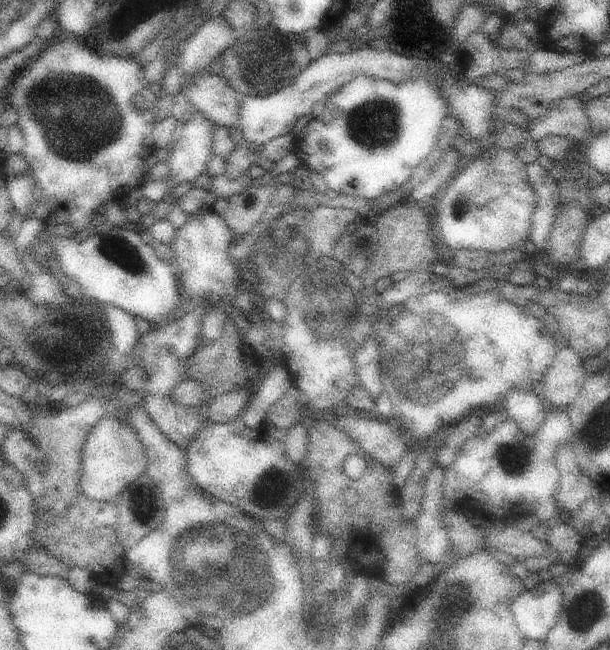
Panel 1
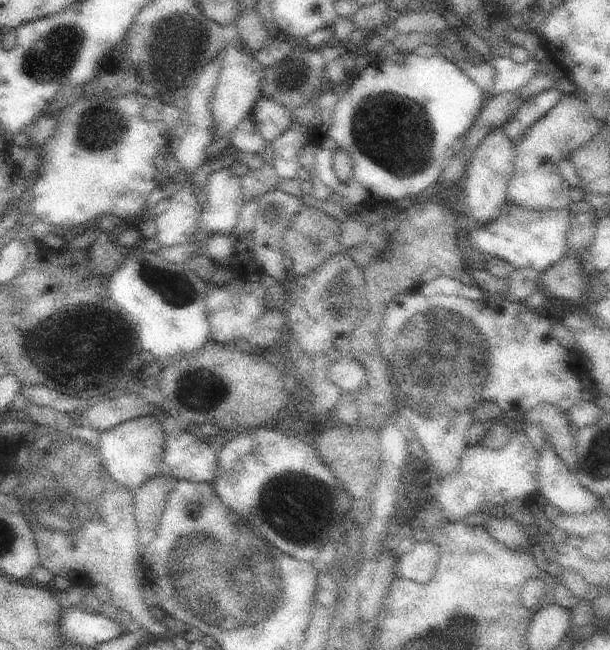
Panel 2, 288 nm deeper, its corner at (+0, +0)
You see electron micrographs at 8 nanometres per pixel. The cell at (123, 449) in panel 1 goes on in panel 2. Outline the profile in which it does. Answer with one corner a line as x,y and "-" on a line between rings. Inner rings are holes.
143,416
133,418
129,422
123,422
115,426
113,430
101,432
99,436
99,450
103,458
103,466
113,482
127,490
137,490
147,480
155,478
163,470
163,454
165,454
165,428
163,422
159,422
155,416

